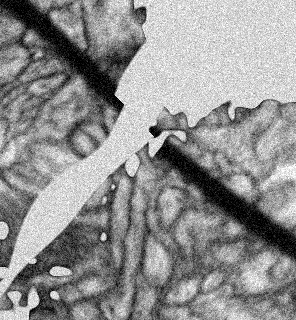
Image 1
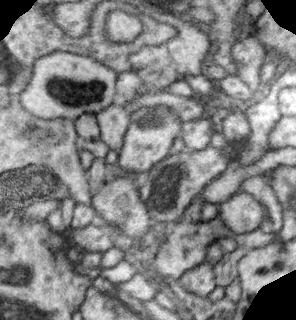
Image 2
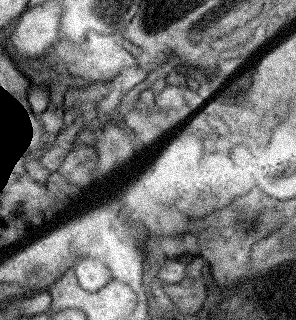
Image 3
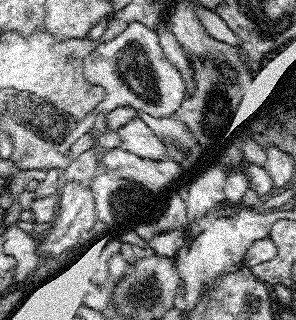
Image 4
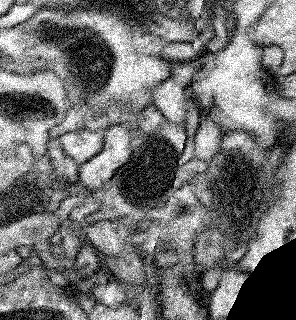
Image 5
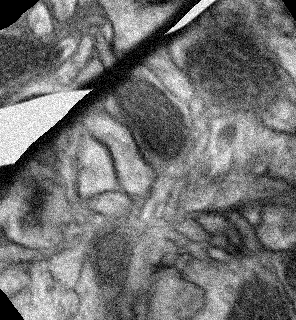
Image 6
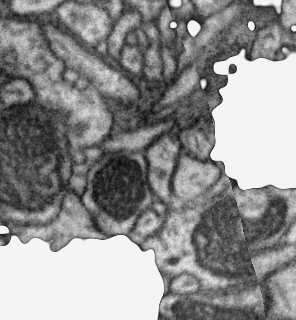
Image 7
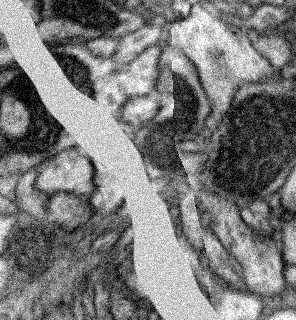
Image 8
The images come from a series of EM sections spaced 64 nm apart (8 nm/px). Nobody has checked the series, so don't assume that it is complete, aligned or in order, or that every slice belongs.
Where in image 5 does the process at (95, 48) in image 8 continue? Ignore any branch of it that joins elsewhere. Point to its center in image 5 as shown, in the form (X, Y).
(145, 43)

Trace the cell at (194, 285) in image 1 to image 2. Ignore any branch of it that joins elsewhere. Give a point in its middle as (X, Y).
(233, 85)

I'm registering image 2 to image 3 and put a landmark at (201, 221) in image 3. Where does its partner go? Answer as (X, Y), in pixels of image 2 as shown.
(183, 93)

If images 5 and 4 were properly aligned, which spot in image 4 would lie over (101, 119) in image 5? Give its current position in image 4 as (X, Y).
(182, 155)

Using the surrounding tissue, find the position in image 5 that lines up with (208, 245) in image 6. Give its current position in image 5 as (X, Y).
(61, 270)

